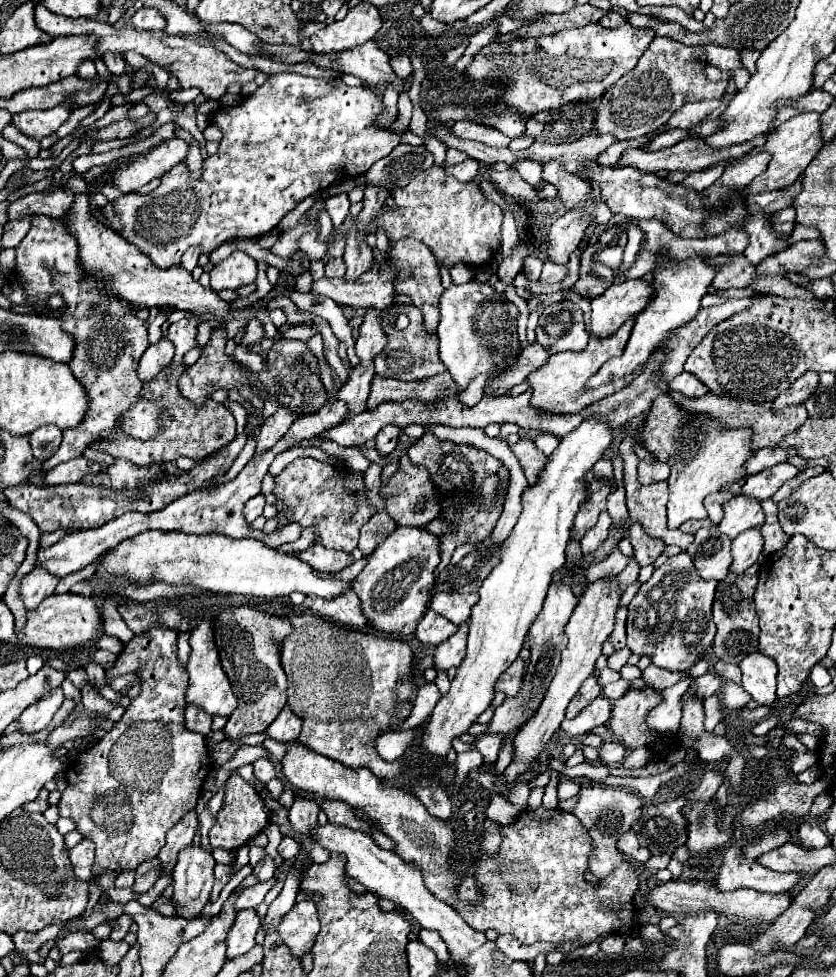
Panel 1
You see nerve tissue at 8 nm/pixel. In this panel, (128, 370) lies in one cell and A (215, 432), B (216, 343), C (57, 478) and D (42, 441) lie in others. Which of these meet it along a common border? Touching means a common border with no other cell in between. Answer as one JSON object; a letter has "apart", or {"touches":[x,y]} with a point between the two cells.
{"A":{"touches":[129,433]},"B":"apart","C":{"touches":[62,461]},"D":{"touches":[57,449]}}

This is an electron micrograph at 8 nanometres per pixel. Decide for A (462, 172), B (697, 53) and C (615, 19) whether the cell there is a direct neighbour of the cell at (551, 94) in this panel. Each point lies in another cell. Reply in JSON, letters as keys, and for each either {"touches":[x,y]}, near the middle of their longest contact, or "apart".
{"A":"apart","B":{"touches":[629,71]},"C":{"touches":[610,26]}}

